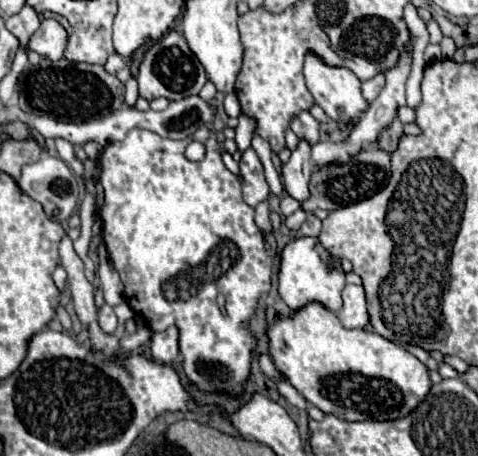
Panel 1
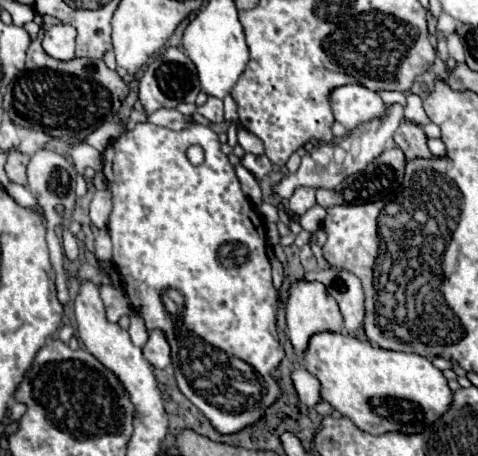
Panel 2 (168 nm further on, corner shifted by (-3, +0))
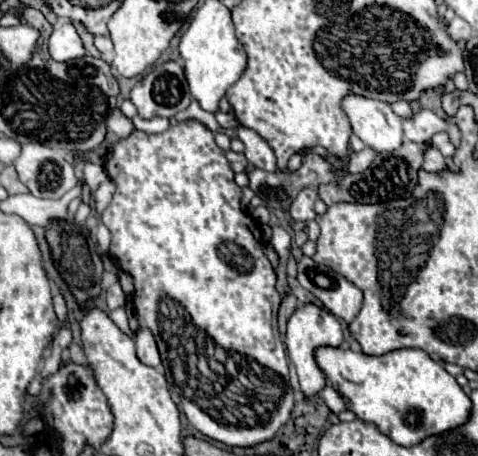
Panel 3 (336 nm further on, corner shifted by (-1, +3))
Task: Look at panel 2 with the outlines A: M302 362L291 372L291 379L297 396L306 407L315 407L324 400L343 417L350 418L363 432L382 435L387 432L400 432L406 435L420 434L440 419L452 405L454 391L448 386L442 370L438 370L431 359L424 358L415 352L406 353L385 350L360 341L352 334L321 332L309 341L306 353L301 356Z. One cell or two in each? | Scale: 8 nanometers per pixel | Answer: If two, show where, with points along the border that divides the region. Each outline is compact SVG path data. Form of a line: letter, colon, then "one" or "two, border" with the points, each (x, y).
A: two, border (303, 362), (304, 366), (319, 381), (322, 399)

